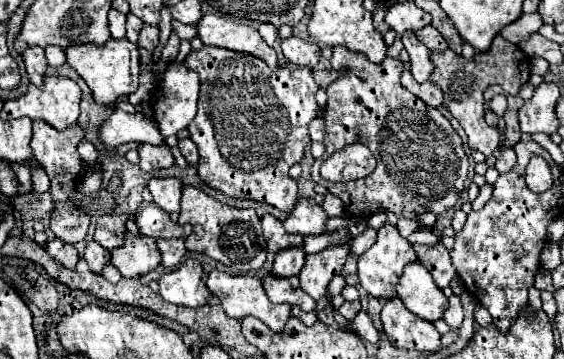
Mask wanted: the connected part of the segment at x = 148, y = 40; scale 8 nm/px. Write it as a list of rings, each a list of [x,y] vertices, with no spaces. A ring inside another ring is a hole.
[[[144,25],[144,29],[138,35],[138,47],[148,49],[148,51],[154,51],[156,45],[158,45],[158,27]]]

